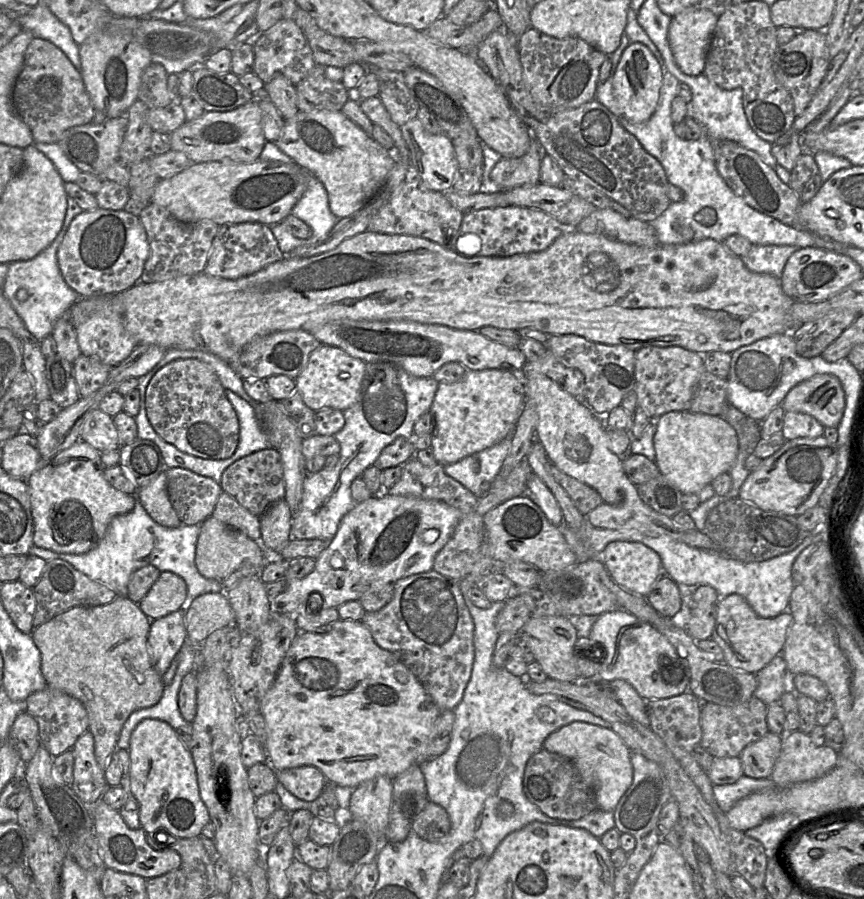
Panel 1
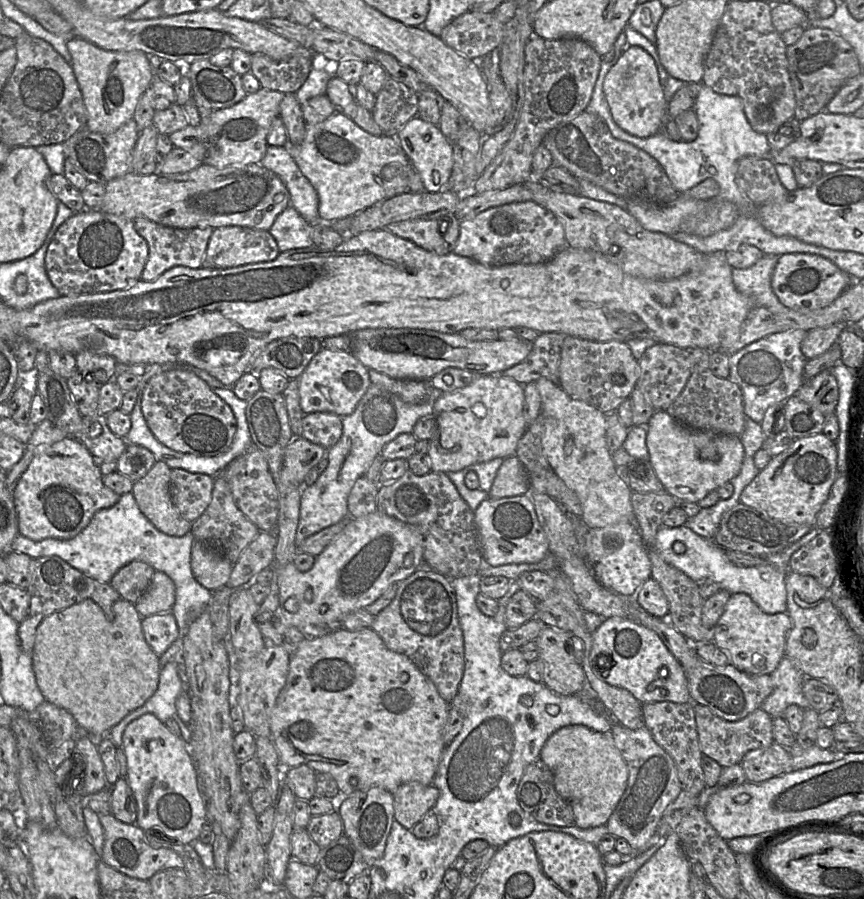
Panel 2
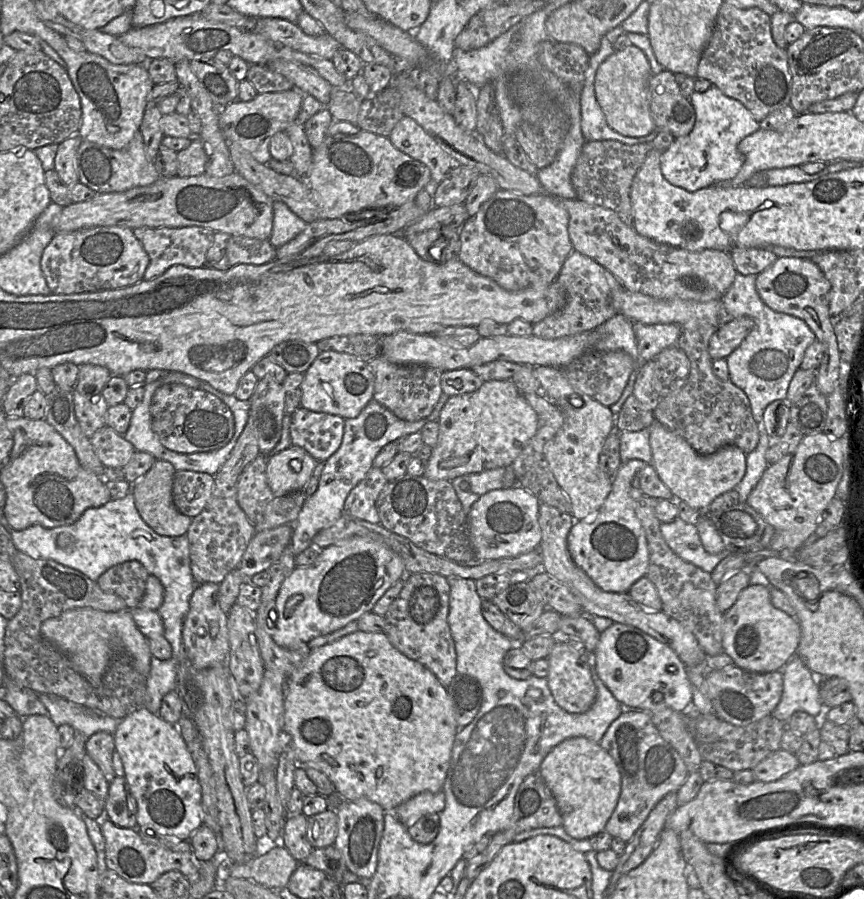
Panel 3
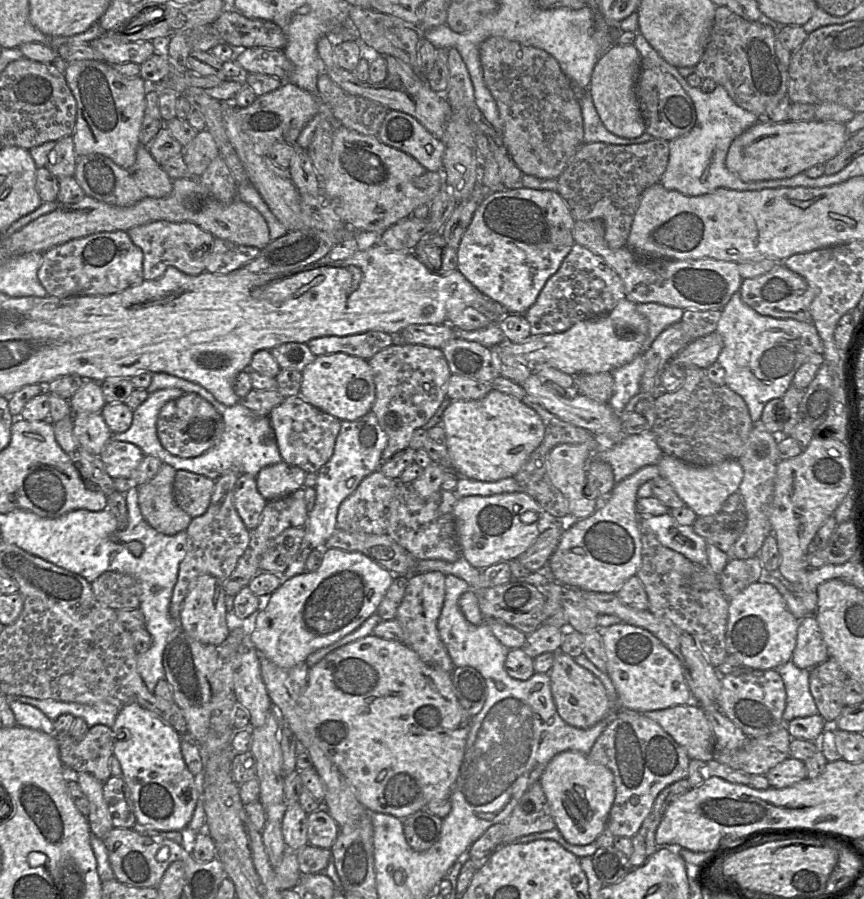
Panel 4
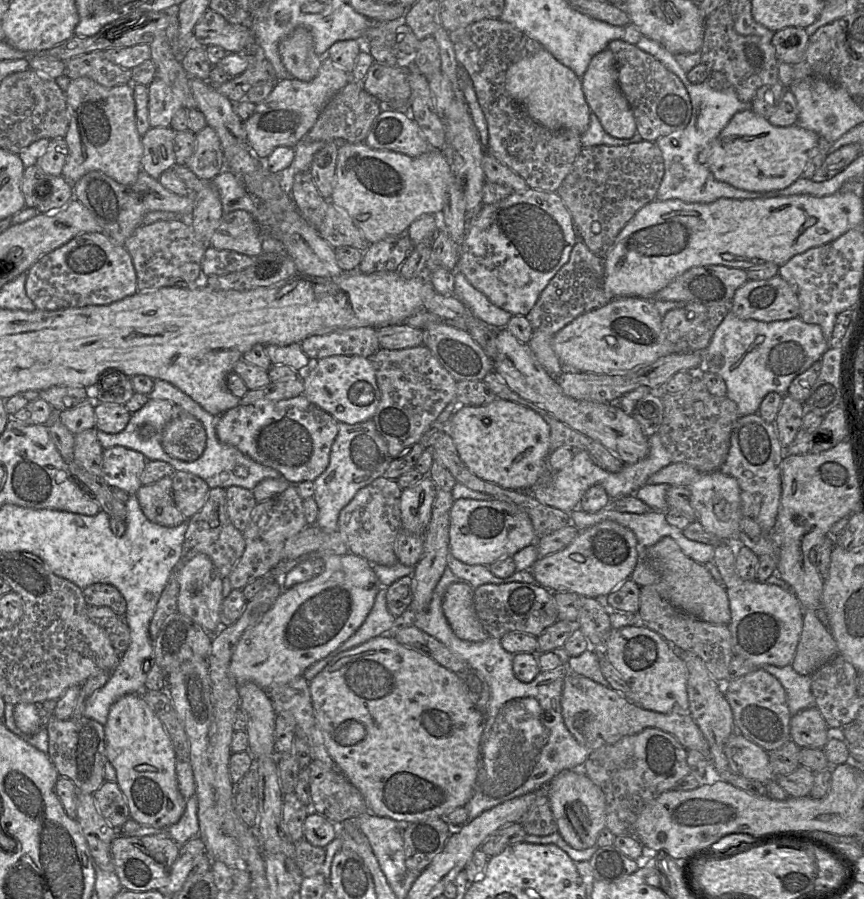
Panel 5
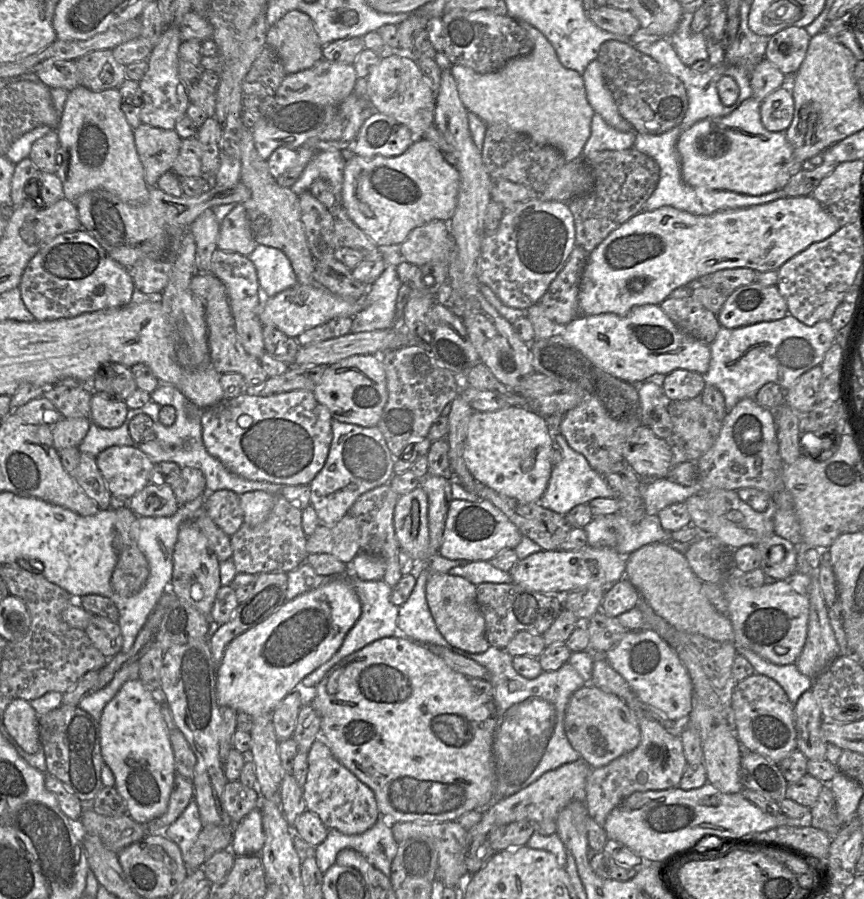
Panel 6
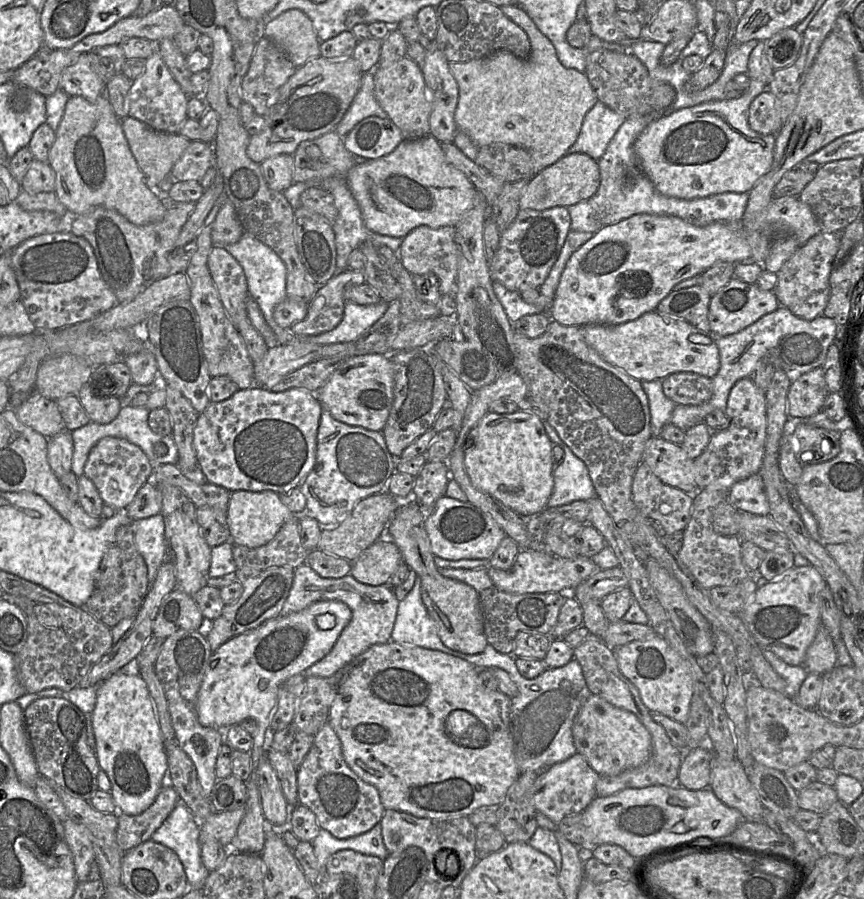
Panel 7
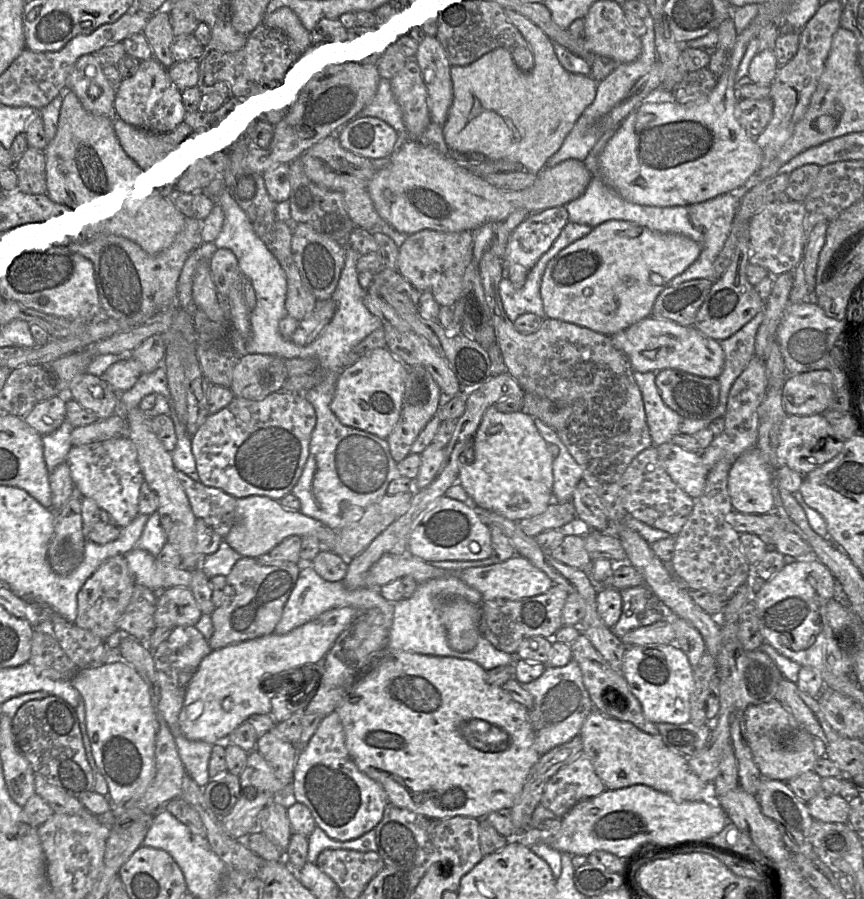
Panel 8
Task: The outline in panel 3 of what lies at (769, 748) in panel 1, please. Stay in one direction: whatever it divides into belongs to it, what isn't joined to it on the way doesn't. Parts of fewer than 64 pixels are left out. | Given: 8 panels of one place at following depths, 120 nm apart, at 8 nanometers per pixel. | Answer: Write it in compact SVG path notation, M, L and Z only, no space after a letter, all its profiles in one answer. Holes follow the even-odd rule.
M780 748L759 762L752 771L756 781L773 782L799 766L800 762L795 754Z

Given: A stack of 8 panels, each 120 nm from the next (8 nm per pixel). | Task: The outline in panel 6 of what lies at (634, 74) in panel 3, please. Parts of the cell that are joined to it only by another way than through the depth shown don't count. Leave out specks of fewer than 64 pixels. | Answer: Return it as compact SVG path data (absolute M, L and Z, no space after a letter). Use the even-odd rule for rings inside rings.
M595 59L591 61L583 74L586 97L595 111L611 127L621 132L629 132L632 126L619 113L616 103L607 88L600 62Z

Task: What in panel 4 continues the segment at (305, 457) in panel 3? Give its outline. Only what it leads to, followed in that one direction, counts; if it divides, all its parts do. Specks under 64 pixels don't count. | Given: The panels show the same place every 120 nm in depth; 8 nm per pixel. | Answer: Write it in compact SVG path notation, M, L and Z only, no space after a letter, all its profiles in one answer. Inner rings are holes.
M282 460L259 471L257 489L266 501L275 500L304 488L306 474L303 469Z

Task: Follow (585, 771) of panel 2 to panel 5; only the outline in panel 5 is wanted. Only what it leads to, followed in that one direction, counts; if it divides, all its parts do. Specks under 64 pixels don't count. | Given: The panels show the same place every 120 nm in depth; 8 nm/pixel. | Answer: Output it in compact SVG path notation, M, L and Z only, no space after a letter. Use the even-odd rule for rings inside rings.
M563 770L545 787L558 833L576 850L594 846L599 833L606 828L606 799L602 789L581 770Z

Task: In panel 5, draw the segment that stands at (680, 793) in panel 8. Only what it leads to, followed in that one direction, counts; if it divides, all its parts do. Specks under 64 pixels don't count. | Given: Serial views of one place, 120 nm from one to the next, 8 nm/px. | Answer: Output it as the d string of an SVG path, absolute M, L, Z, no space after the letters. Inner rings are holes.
M569 671L564 680L561 697L564 723L577 742L590 751L613 744L622 737L634 735L645 728L658 728L673 735L688 751L697 750L709 758L709 744L689 713L659 713L628 701L608 686Z

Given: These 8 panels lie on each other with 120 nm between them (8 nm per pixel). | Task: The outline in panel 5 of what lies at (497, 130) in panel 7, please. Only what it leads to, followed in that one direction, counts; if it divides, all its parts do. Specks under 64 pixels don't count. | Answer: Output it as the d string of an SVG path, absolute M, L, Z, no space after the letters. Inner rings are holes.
M545 48L510 66L505 86L509 95L537 124L550 130L575 130L580 135L587 130L591 110L584 96L581 78Z

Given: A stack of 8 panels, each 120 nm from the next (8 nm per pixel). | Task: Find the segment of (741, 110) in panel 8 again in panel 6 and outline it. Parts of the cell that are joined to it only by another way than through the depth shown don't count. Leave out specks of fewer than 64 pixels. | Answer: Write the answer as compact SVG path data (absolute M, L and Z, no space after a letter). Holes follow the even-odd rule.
M780 87L760 103L761 122L771 132L786 131L794 114L791 91Z

